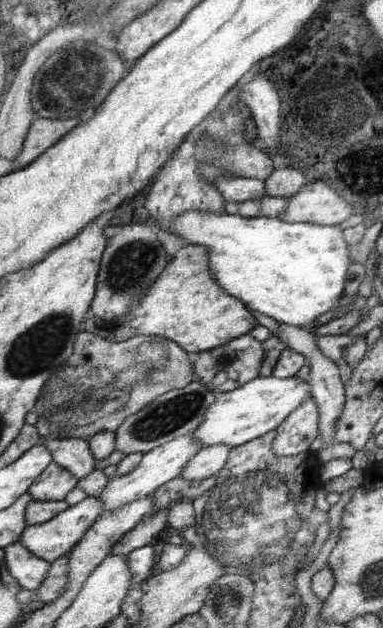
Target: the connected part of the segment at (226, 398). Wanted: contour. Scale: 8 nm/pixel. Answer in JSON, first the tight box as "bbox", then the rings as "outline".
{"bbox":[194,377,311,447],"outline":[[[258,377],[233,391],[215,393],[216,398],[204,412],[202,422],[194,430],[194,437],[202,446],[226,444],[237,447],[274,431],[290,412],[311,398],[309,380],[296,377]]]}

